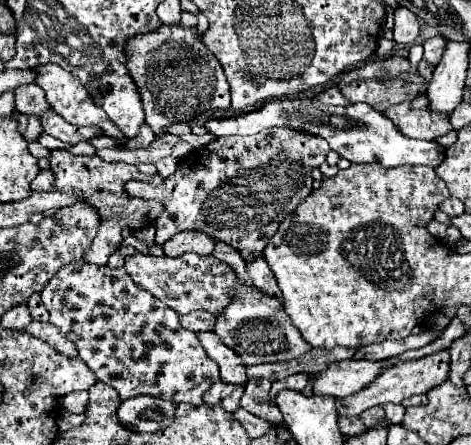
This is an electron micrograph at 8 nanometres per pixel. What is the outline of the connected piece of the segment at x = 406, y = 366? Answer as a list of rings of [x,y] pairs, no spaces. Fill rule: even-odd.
[[[438,351],[434,355],[416,359],[416,361],[398,361],[386,369],[382,369],[378,373],[378,377],[364,387],[362,391],[348,395],[344,399],[336,399],[336,411],[338,417],[358,417],[362,411],[376,407],[376,405],[384,405],[384,403],[402,403],[404,399],[418,395],[418,393],[428,393],[432,387],[444,383],[444,379],[448,379],[448,371],[450,371],[450,363],[448,363],[448,351]]]

